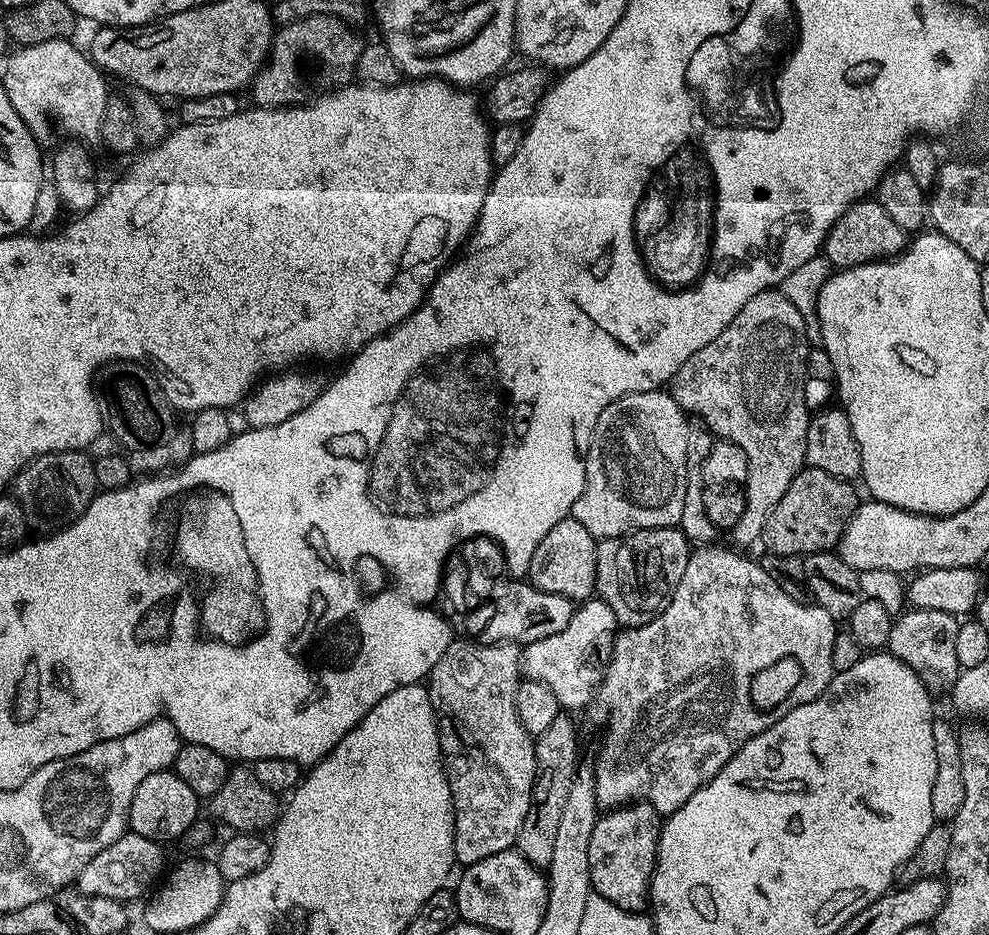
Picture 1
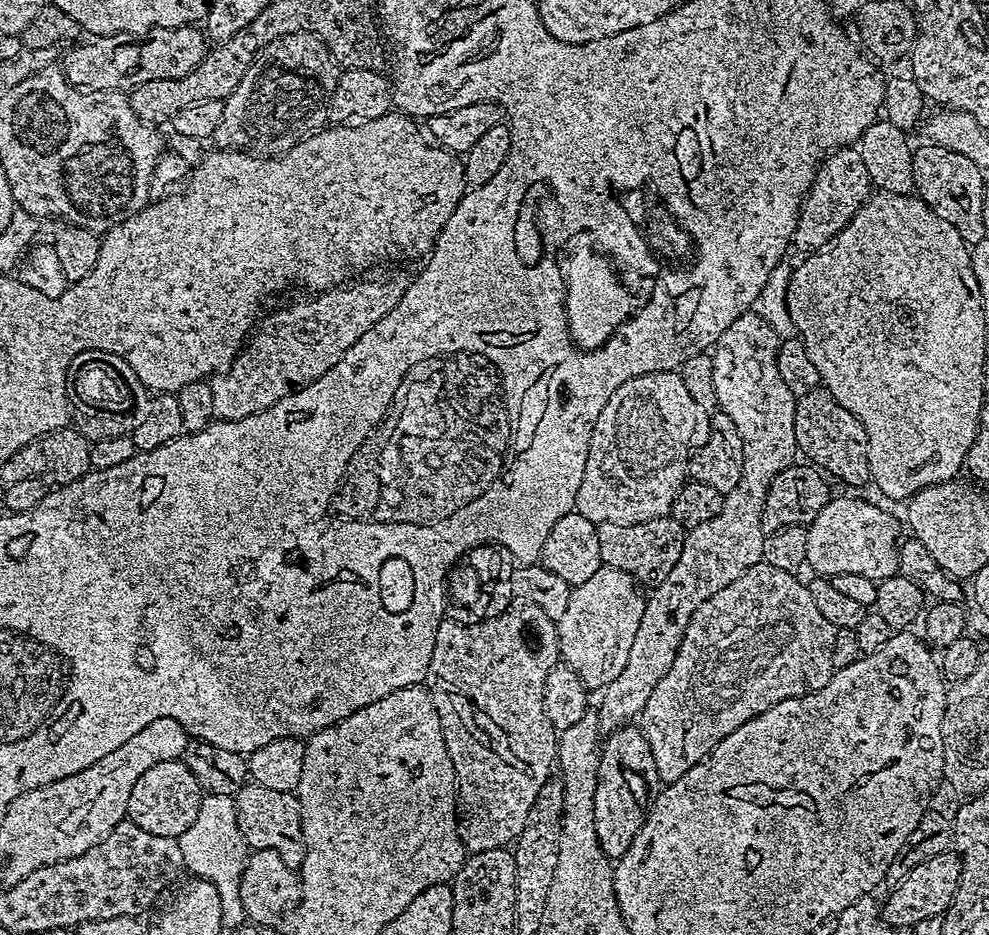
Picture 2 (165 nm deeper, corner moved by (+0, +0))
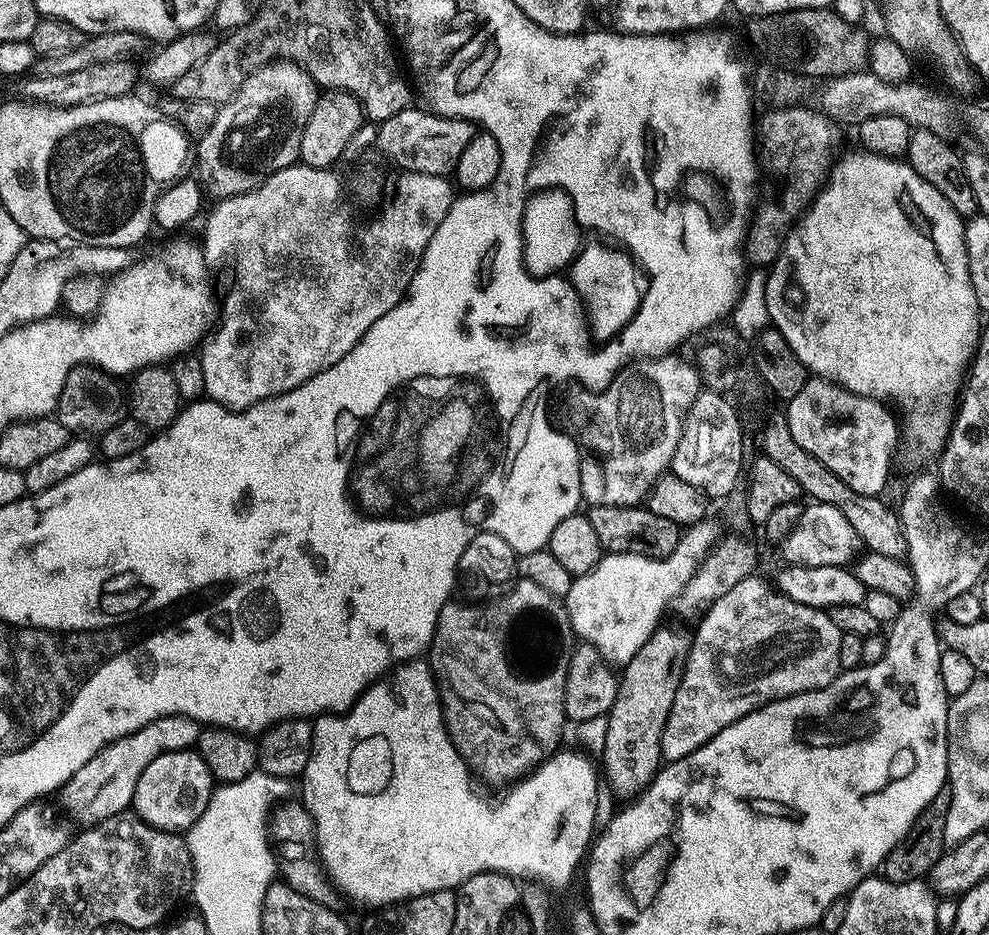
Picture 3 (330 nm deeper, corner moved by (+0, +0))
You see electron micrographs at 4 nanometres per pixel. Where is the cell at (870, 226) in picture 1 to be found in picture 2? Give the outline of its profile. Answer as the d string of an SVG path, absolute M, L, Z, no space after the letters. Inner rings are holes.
M855 147L841 148L825 155L800 205L795 243L808 248L804 250L809 253L827 248L873 195L872 179L868 176L866 162L862 162L859 151Z

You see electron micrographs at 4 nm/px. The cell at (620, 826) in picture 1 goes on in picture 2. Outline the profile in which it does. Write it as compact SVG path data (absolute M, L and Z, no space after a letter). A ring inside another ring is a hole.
M625 726L607 737L602 748L598 786L595 794L595 822L602 850L609 858L619 858L632 851L638 830L650 811L648 783L657 779L656 763L643 731Z

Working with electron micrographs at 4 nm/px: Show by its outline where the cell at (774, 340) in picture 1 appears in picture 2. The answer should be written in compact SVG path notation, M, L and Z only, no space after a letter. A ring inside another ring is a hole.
M755 311L744 312L722 334L711 353L713 360L713 390L719 411L734 422L744 443L744 469L734 490L724 497L722 514L710 522L691 525L687 529L682 558L674 562L674 570L655 585L645 599L642 622L626 670L603 689L598 705L600 731L617 732L631 725L639 717L654 686L662 682L680 649L688 623L700 607L718 590L730 586L746 570L756 567L764 559L766 533L762 526L762 510L774 478L783 468L797 459L798 449L794 434L797 397L790 394L780 372L781 337Z

